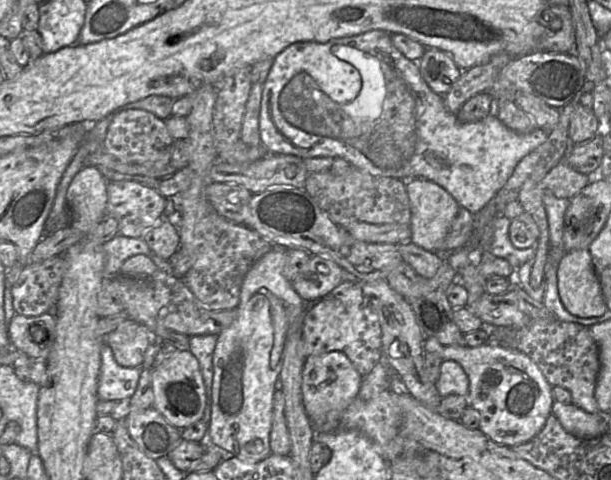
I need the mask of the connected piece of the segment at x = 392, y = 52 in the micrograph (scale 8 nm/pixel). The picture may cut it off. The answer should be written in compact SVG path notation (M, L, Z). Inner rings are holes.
M371 30L359 35L355 36L348 36L342 38L334 38L326 43L317 43L317 42L296 42L285 48L282 52L277 54L273 58L273 64L270 69L270 72L263 84L263 91L262 91L262 100L261 100L261 109L260 109L260 116L259 116L259 135L261 143L264 147L268 150L268 152L272 154L288 154L288 155L295 155L301 157L302 159L305 158L314 158L314 157L333 157L333 158L343 158L348 161L352 166L358 168L361 171L367 172L374 176L385 176L385 177L392 177L397 178L406 184L406 181L416 179L416 178L423 178L430 180L441 187L443 187L459 204L460 207L463 207L469 210L473 215L478 213L483 207L485 207L495 196L496 194L505 186L508 179L514 172L515 167L520 162L520 160L537 148L539 145L544 143L548 138L548 131L542 130L541 128L536 128L529 133L517 133L507 126L505 126L494 114L490 114L487 117L483 118L482 120L470 123L464 123L458 120L457 114L453 114L448 111L445 106L444 98L441 95L436 94L426 83L424 78L421 75L418 63L406 58L392 43L391 34L383 31L383 30Z

